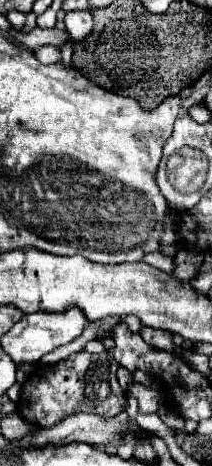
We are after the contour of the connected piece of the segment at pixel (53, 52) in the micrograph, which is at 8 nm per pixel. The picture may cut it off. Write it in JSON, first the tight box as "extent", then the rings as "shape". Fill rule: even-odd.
{"extent":[37,46,61,64],"shape":[[[41,46],[37,52],[39,62],[43,64],[59,64],[61,62],[61,52],[55,46]]]}

